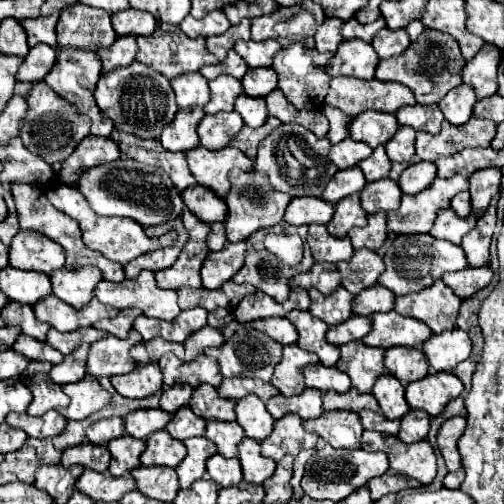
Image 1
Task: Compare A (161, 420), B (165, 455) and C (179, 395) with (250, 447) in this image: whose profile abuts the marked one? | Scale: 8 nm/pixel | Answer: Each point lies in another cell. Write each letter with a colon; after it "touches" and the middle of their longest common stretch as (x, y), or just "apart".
A: apart
B: apart
C: apart

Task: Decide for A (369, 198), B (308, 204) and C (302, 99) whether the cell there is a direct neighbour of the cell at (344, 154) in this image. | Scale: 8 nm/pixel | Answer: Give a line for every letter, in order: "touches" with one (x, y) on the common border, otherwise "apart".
A: apart
B: apart
C: apart

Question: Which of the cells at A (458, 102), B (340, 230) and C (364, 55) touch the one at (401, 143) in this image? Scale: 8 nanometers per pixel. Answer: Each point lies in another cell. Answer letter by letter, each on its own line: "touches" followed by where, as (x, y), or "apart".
A: apart
B: apart
C: apart

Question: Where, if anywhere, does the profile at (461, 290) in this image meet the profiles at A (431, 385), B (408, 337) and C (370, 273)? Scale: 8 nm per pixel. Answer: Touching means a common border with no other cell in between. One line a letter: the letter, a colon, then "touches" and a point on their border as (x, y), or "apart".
A: apart
B: apart
C: apart

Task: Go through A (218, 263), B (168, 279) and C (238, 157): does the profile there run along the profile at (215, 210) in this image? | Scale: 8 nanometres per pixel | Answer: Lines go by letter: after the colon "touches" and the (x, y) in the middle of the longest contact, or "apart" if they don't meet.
A: apart
B: touches (197, 216)
C: touches (211, 190)

